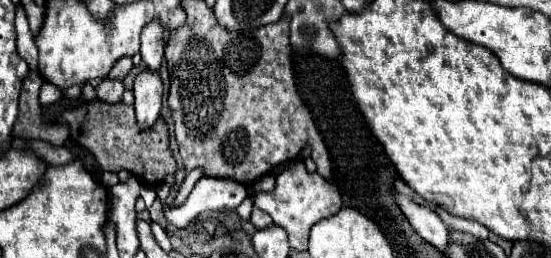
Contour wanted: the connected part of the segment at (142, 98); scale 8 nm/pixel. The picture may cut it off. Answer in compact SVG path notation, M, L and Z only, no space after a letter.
M141 70L135 78L135 112L137 124L141 130L147 130L155 124L161 114L161 100L163 100L163 80L155 70Z

